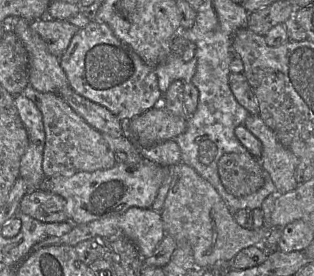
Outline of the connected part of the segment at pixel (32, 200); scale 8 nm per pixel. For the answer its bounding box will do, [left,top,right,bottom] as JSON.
[19,190,69,223]

